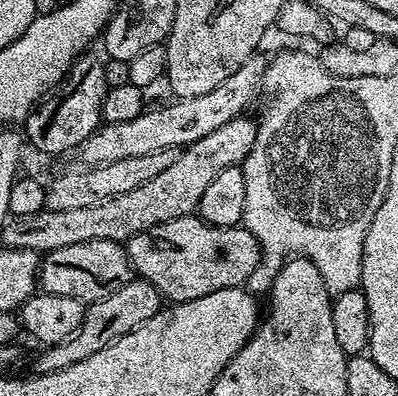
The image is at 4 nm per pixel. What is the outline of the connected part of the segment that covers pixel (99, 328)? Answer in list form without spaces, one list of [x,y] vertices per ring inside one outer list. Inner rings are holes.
[[[143,280],[127,282],[122,288],[110,292],[110,296],[102,296],[97,302],[87,303],[84,319],[80,327],[73,329],[66,340],[56,342],[53,346],[44,346],[41,354],[36,358],[37,374],[49,374],[62,368],[70,368],[78,360],[84,360],[94,352],[106,348],[117,338],[126,336],[130,331],[136,330],[146,320],[150,320],[162,308],[162,295],[154,288],[154,284]]]

